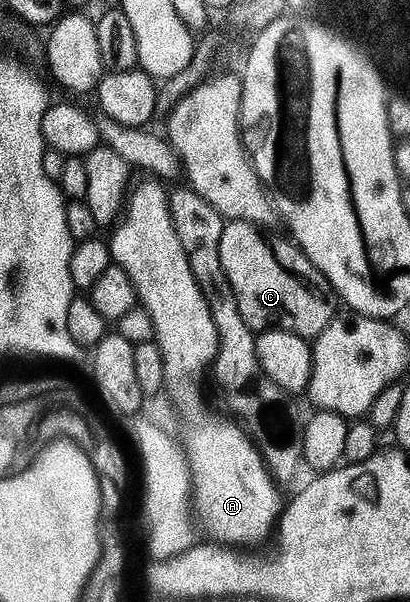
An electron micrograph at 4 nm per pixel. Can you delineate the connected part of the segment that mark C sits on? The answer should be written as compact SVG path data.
M227 220L223 225L219 243L221 266L235 295L237 310L252 330L281 328L284 332L295 332L304 338L317 337L337 315L335 289L321 274L321 270L317 270L317 266L309 262L309 258L299 249L298 244L286 235L274 236L273 232L249 221Z

